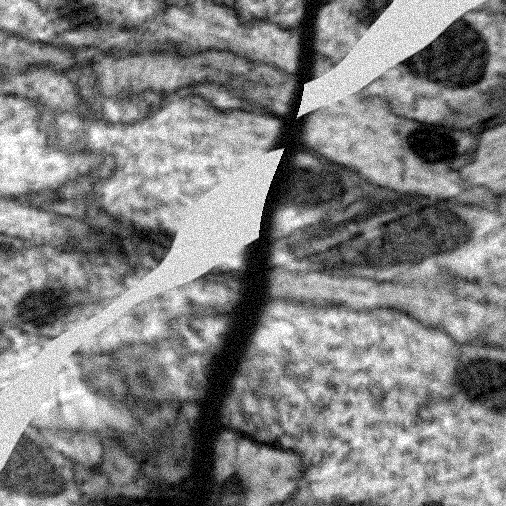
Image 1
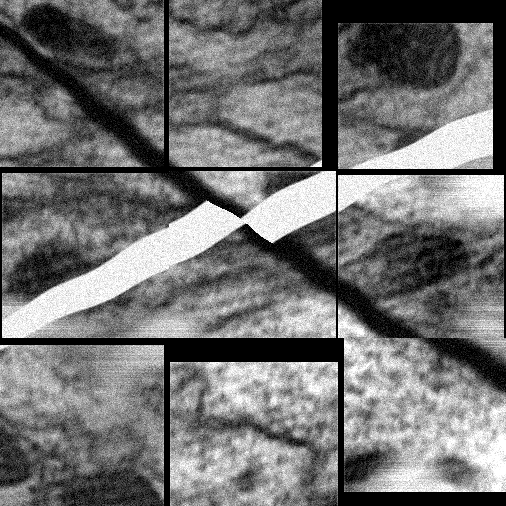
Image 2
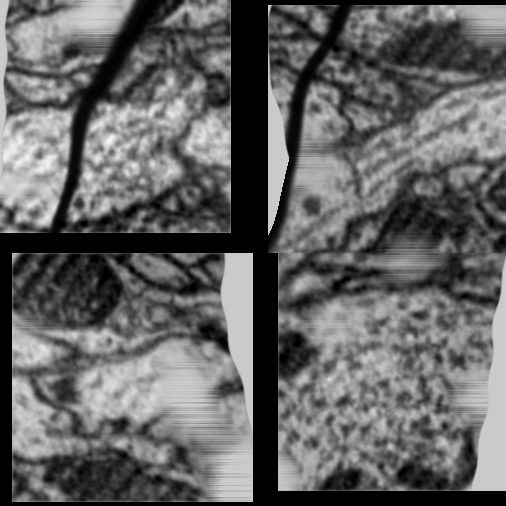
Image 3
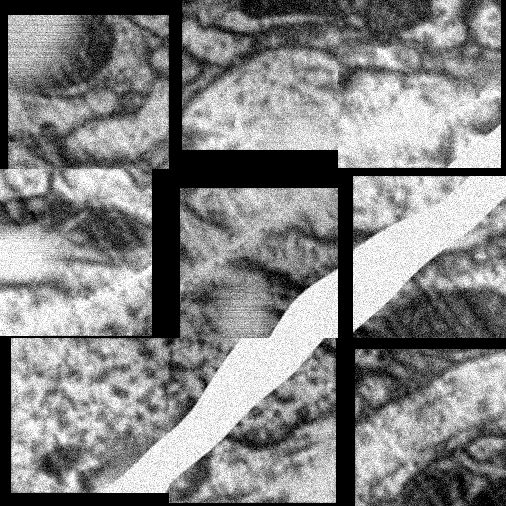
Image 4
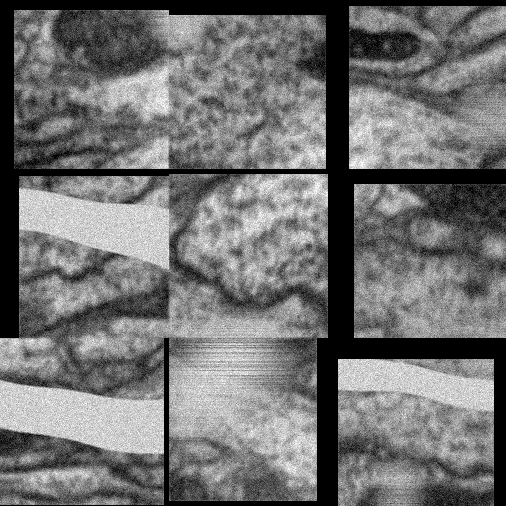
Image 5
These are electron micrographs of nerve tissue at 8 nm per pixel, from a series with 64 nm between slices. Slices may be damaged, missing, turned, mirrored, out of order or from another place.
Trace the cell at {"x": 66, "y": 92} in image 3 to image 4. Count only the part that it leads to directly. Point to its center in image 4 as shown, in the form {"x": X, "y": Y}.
{"x": 212, "y": 44}

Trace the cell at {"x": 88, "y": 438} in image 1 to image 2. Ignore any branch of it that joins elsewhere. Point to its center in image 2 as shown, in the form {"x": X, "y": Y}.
{"x": 51, "y": 439}

